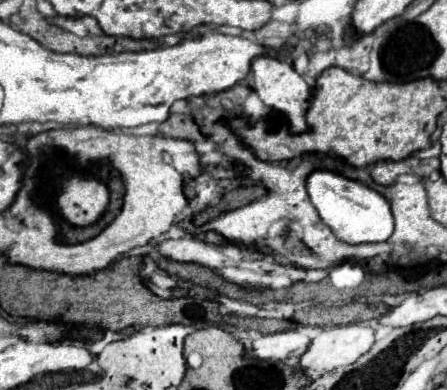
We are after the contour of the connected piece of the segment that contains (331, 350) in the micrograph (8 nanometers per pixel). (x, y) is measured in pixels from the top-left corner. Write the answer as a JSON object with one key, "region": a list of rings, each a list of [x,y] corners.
{"region":[[[368,324],[328,326],[312,340],[312,346],[300,358],[302,372],[330,372],[338,366],[354,364],[374,344],[374,328]]]}

